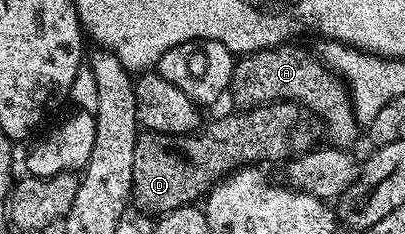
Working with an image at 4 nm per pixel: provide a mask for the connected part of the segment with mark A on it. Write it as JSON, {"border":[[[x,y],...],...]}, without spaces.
{"border":[[[299,45],[267,47],[263,51],[252,51],[242,56],[235,64],[229,88],[230,98],[235,98],[234,106],[250,109],[280,101],[297,103],[322,124],[326,138],[328,135],[331,138],[328,140],[334,146],[350,148],[350,143],[361,131],[361,125],[355,120],[355,109],[351,105],[351,92],[347,90],[347,84],[334,71],[323,73],[328,66],[322,58],[314,59],[305,48],[295,46]]]}

